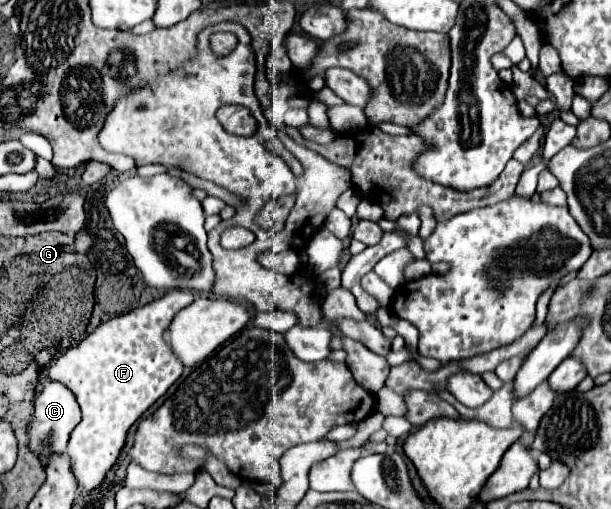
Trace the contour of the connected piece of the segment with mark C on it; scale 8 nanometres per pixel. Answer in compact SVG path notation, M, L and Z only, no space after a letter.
M48 382L44 384L42 392L34 398L34 412L32 412L32 422L28 426L28 450L34 452L42 464L48 464L48 458L52 454L60 454L66 452L66 444L68 444L68 436L72 432L72 428L80 422L80 408L76 404L76 398L72 396L72 392L68 392L68 388L64 388L62 384L56 382Z

